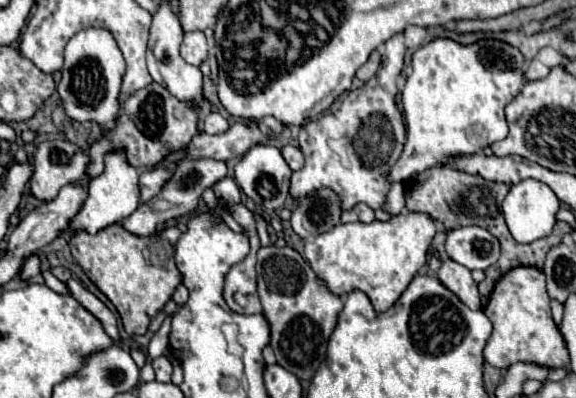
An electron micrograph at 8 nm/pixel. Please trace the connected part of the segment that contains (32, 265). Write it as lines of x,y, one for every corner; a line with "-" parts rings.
36,255
28,257
28,261
24,263
24,269
22,269
22,277
24,279
30,279
30,277
36,277
40,273
40,261

